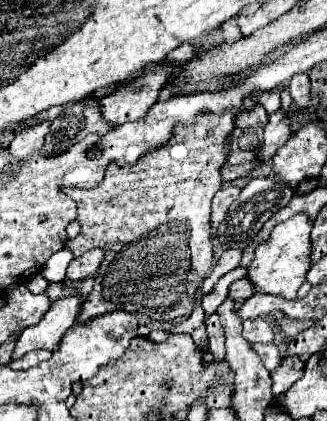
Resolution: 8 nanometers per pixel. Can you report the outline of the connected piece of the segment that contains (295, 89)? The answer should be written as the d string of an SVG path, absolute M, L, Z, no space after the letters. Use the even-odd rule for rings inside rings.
M296 74L290 78L288 90L294 98L294 108L298 112L306 112L310 106L310 80L308 74Z

